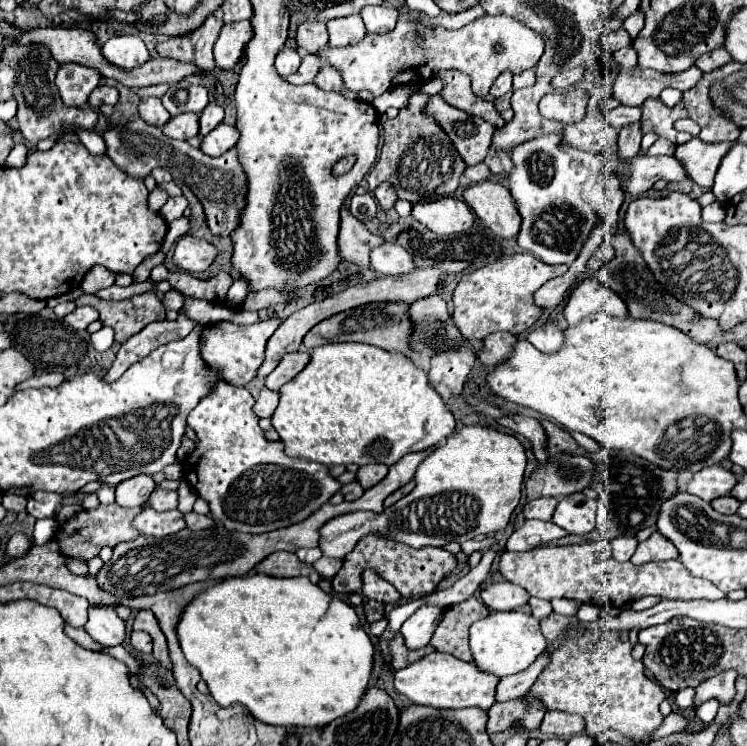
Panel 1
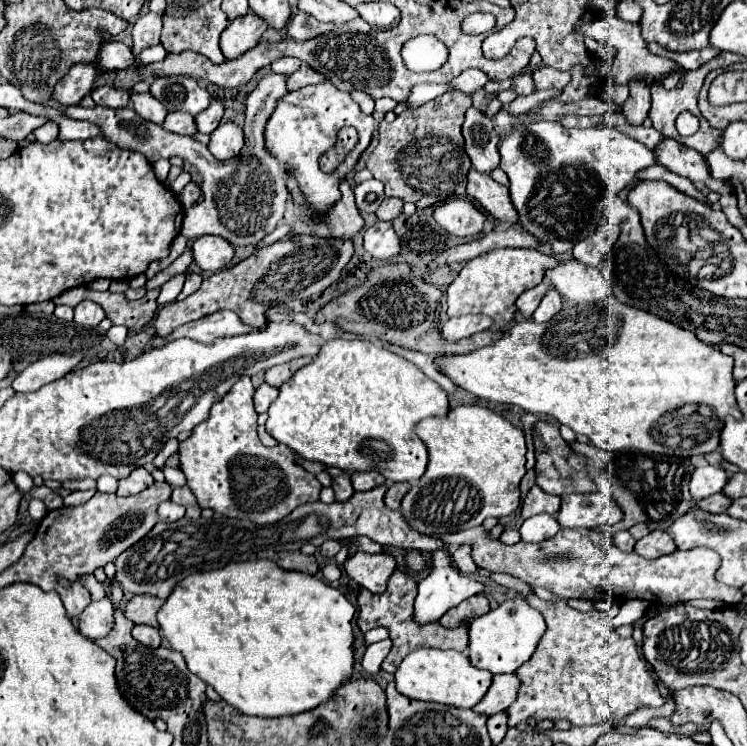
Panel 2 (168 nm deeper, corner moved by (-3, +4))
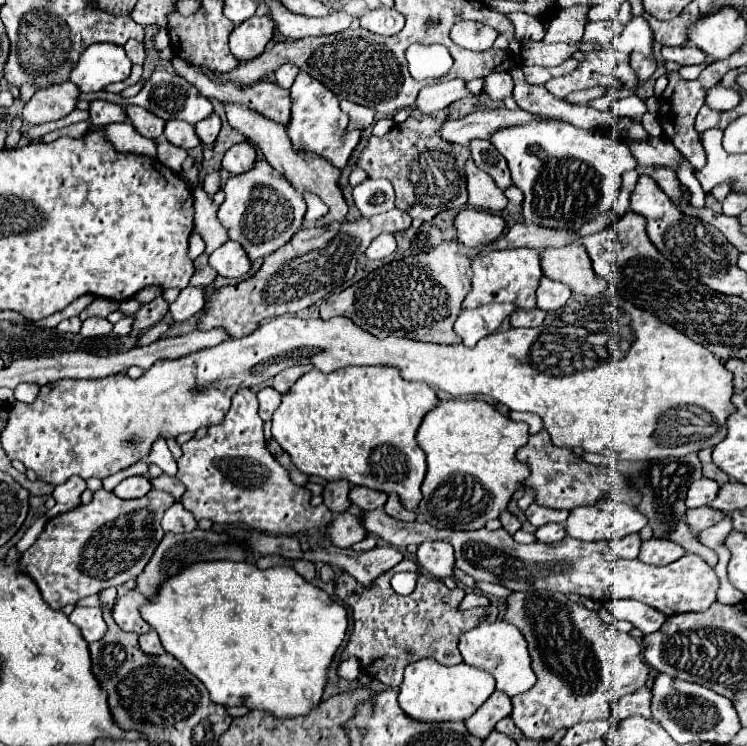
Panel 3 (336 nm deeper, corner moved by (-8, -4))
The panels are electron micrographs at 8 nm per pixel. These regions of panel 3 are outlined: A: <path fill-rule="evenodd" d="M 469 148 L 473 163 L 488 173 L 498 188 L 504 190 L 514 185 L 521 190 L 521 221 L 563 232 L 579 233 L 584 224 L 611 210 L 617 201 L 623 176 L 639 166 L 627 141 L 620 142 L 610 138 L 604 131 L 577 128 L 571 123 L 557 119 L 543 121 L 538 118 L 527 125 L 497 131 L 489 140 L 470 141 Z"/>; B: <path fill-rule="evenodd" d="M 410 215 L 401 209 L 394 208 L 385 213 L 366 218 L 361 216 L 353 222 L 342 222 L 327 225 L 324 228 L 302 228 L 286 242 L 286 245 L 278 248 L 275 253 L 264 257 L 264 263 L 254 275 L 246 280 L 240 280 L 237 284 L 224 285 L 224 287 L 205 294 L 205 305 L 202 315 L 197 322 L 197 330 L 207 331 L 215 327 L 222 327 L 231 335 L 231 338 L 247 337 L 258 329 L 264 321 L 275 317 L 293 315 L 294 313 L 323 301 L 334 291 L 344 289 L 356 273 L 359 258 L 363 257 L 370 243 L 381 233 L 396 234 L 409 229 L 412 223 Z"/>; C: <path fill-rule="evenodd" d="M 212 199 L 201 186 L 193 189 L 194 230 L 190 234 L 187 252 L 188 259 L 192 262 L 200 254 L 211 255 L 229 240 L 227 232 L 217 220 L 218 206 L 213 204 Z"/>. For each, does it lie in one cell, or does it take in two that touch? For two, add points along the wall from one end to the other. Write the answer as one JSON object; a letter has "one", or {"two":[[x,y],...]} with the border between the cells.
{"A":{"two":[[489,139],[506,162],[513,184]]},"B":"one","C":{"two":[[192,230],[202,239],[203,253]]}}

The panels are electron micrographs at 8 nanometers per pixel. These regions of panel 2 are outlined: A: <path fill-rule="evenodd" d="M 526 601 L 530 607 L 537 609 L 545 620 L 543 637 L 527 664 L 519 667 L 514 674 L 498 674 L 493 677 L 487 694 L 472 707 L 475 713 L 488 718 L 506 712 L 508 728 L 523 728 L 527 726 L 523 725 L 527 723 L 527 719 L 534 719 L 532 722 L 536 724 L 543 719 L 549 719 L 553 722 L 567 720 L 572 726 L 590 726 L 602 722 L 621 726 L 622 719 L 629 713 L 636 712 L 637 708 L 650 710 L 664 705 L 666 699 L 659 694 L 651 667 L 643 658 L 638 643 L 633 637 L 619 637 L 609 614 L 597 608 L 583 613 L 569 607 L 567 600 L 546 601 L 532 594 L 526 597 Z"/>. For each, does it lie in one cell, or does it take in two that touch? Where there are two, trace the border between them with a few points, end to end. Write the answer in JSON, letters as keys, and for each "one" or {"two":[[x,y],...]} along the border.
{"A":{"two":[[514,673],[518,678],[518,688],[516,696],[506,711]]}}

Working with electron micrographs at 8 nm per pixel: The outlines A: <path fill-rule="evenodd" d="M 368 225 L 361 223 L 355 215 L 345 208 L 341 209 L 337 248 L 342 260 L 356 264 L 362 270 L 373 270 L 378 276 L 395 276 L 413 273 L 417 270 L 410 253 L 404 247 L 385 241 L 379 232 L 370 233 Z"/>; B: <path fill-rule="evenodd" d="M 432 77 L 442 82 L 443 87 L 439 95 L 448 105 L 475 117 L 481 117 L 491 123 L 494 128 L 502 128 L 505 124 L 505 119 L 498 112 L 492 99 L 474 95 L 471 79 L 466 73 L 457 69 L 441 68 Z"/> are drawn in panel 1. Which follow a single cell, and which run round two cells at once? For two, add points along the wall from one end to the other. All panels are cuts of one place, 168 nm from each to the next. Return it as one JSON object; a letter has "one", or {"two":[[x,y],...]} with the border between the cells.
{"A":{"two":[[385,241],[377,245],[369,253],[371,269]]},"B":"one"}

